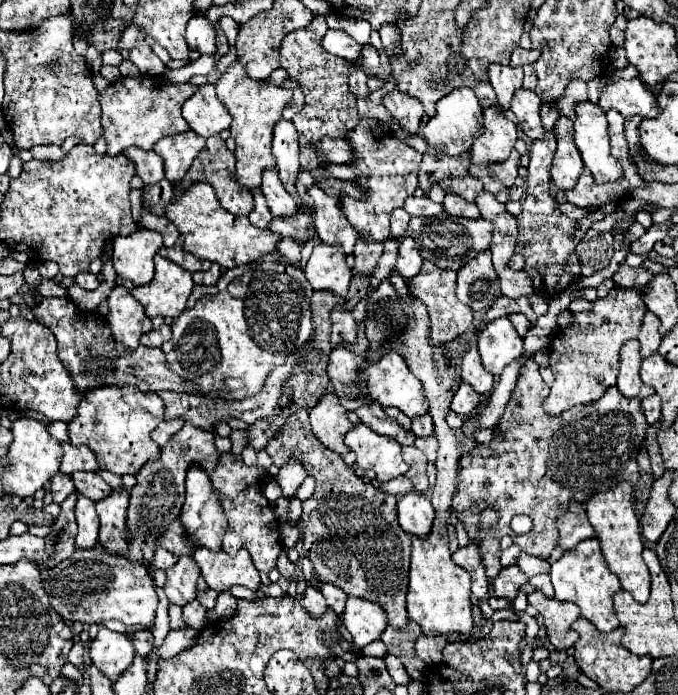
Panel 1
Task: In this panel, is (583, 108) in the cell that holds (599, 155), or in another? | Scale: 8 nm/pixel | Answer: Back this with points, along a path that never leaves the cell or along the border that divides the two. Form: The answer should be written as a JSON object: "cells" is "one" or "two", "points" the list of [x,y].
{"cells":"one","points":[[592,132]]}

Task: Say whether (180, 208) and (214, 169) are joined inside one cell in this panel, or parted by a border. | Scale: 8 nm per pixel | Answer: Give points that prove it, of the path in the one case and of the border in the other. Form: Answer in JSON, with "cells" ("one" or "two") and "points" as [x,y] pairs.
{"cells":"two","points":[[173,198],[179,199],[194,183],[206,182],[210,183],[216,191],[216,196],[224,209],[233,214],[239,214],[239,216],[248,216]]}

